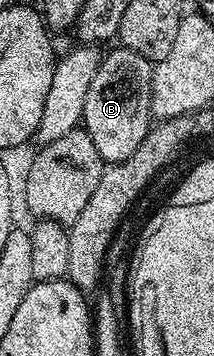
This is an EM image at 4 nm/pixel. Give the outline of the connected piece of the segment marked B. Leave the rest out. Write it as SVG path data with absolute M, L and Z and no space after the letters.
M117 48L109 55L103 57L98 66L95 78L92 80L92 88L88 88L88 100L84 100L84 112L82 113L81 125L92 136L92 144L96 144L96 152L100 152L103 163L113 164L128 160L136 148L148 136L152 125L150 112L150 76L152 64L140 52L132 52L125 48Z

